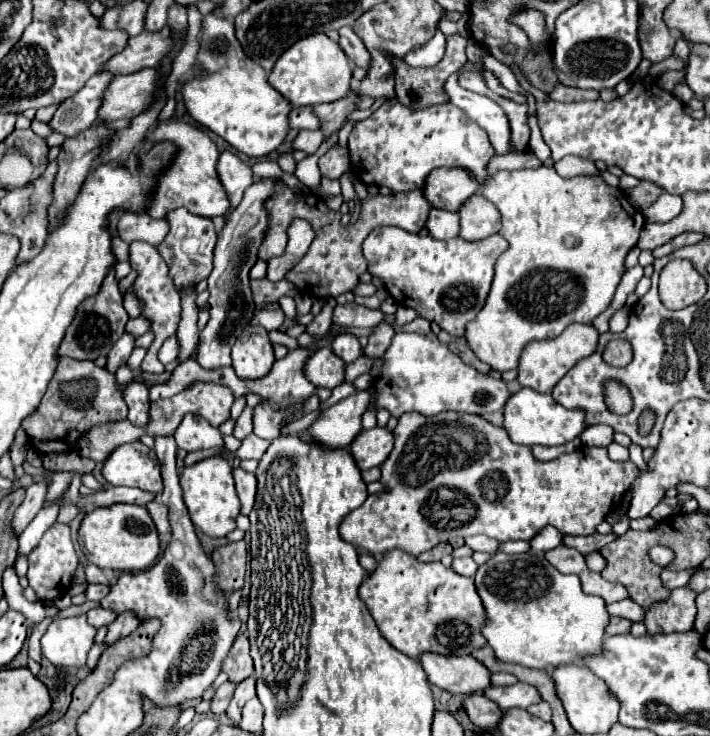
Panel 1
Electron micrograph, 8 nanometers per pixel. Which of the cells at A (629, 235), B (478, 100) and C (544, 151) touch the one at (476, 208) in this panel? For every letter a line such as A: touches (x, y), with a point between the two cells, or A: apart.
A: touches (495, 207)
B: apart
C: apart

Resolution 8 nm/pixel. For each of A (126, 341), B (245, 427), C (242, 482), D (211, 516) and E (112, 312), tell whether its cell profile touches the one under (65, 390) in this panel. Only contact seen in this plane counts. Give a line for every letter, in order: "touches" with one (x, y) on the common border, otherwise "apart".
A: touches (107, 370)
B: apart
C: apart
D: apart
E: touches (76, 358)

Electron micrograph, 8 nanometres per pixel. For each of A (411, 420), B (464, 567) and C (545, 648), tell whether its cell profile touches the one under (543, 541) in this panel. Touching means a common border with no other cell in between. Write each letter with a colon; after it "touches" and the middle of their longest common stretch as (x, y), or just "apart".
A: touches (547, 526)
B: apart
C: touches (536, 553)

